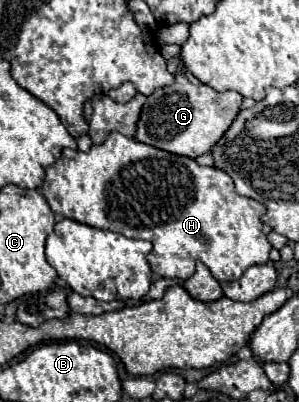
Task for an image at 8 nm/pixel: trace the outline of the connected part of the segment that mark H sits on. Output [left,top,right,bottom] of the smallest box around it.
[41,132,271,282]

